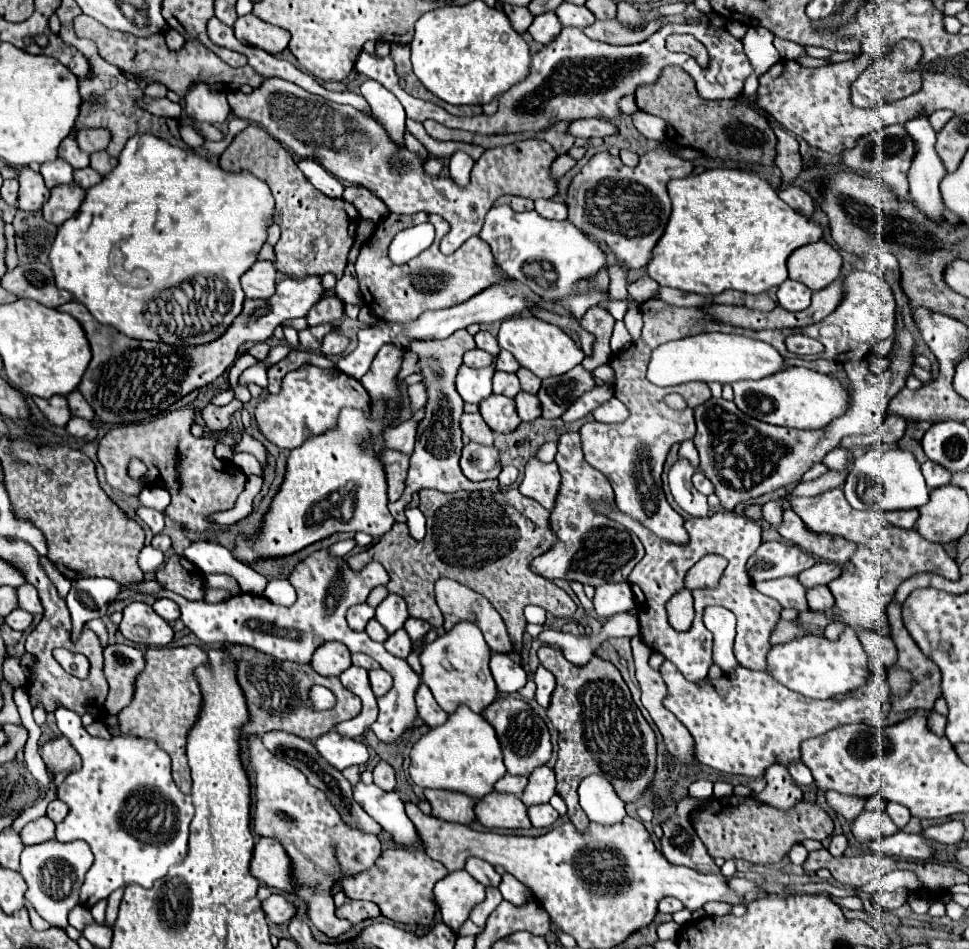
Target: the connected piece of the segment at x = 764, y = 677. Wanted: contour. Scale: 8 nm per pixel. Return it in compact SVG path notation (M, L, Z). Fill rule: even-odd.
M664 660L660 674L668 686L664 706L688 728L694 738L694 758L714 770L744 776L764 776L772 764L790 766L802 762L800 744L806 738L820 736L844 724L864 722L874 728L888 726L882 704L888 702L888 672L882 662L870 662L868 682L842 700L810 700L794 694L770 674L744 670L736 666L720 678L694 684L682 672Z

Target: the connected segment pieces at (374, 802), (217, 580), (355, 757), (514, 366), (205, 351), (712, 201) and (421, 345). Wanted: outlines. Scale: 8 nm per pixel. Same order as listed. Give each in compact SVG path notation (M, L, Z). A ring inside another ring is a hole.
M362 780L352 786L354 800L368 812L384 830L392 834L396 844L418 844L418 832L404 812L404 804L396 792L384 792L376 784L366 786Z
M206 574L204 584L206 584L206 588L224 588L230 594L238 592L238 584L234 582L234 578L230 578L226 574Z
M328 732L320 738L316 738L314 746L322 754L322 758L326 758L338 770L344 770L352 764L358 764L358 766L366 764L370 758L368 748L362 742L342 736L338 732Z
M502 350L500 354L498 354L498 362L496 362L496 370L502 370L502 372L516 372L520 368L520 364L516 362L516 358L510 354L510 352L506 352L506 350Z
M306 276L296 280L284 278L280 284L276 284L276 292L272 298L246 298L240 316L228 326L222 338L208 344L186 348L170 346L164 342L128 338L126 334L120 334L114 328L100 324L86 310L86 306L76 300L62 304L58 310L68 312L82 324L92 346L92 362L78 390L88 402L92 402L98 420L110 424L128 424L154 418L166 412L174 402L178 402L192 390L212 384L236 362L242 344L266 342L272 336L274 328L280 326L284 320L306 316L314 302L318 302L318 298L324 296L324 292L326 290L320 284L320 276Z
M728 168L708 169L698 176L670 180L668 194L674 210L666 226L666 234L654 248L650 266L646 266L648 276L660 286L706 296L716 296L730 288L746 294L760 294L772 286L780 286L786 280L786 260L796 248L822 240L820 224L786 206L786 202L778 198L776 190L764 178L751 172Z
M458 330L446 340L432 340L432 342L414 342L410 346L412 352L420 356L420 366L422 366L422 376L424 384L428 386L428 404L426 404L426 416L422 426L418 426L418 442L414 446L414 454L410 458L410 470L406 478L406 490L400 500L390 502L390 514L394 516L396 522L406 522L404 510L408 502L412 500L412 494L416 494L422 488L434 488L440 492L458 492L458 490L486 490L492 486L498 486L498 479L485 480L482 482L472 482L466 480L462 474L458 460L460 460L460 448L462 444L462 430L460 430L460 416L462 416L462 398L456 392L454 378L458 374L458 368L462 366L462 356L464 352L476 348L474 338L468 334L468 330Z

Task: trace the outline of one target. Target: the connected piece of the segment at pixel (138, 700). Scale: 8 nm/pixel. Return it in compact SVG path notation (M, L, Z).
M182 646L182 648L148 648L144 652L146 666L138 674L134 682L134 698L132 702L118 712L118 724L122 734L150 738L172 758L172 778L176 786L190 794L192 778L186 762L184 746L186 734L190 726L196 722L202 694L194 680L194 668L208 662L208 656L198 646Z

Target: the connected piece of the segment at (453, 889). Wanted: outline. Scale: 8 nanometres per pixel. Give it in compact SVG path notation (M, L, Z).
M466 870L450 872L434 886L442 922L446 922L446 918L468 918L470 910L484 900L484 892L484 886Z

